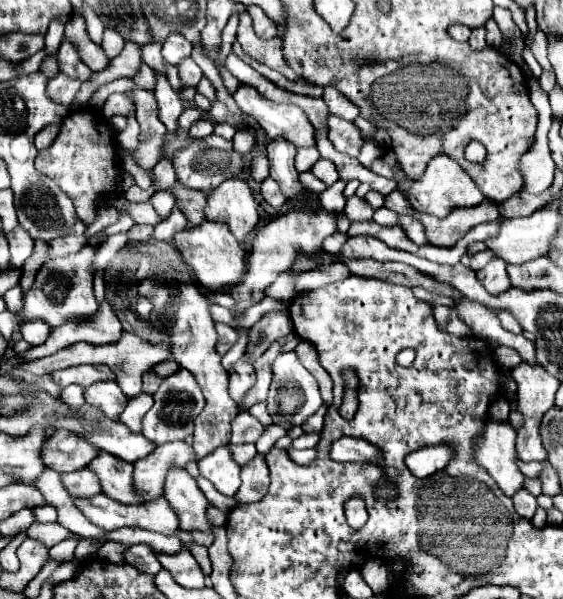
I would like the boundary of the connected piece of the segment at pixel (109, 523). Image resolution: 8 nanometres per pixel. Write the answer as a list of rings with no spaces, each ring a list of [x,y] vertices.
[[[98,494],[96,498],[80,499],[74,498],[74,503],[78,509],[96,526],[104,528],[104,530],[116,530],[122,526],[140,526],[144,530],[152,530],[158,534],[178,534],[178,516],[174,514],[174,510],[170,508],[170,504],[166,502],[164,496],[148,502],[148,504],[138,504],[138,506],[130,506],[130,504],[122,504],[122,502],[114,502],[112,498],[106,498],[106,494]]]

